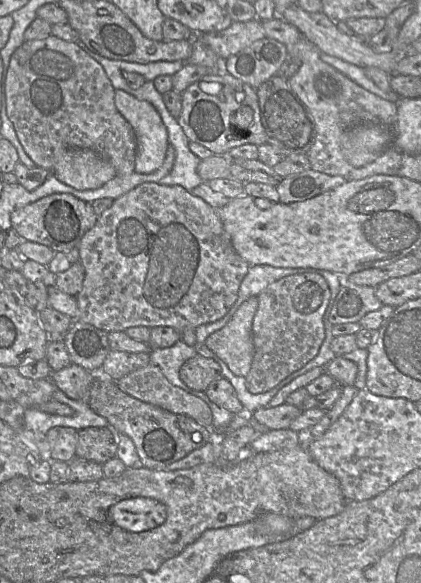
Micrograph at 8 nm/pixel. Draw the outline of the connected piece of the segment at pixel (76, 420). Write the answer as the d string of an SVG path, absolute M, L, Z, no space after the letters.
M56 389L53 394L53 399L70 406L73 409L71 416L60 415L58 418L49 416L39 416L41 418L61 421L59 425L66 425L76 430L81 430L90 427L109 427L108 420L95 413L85 400L70 399L60 389Z

